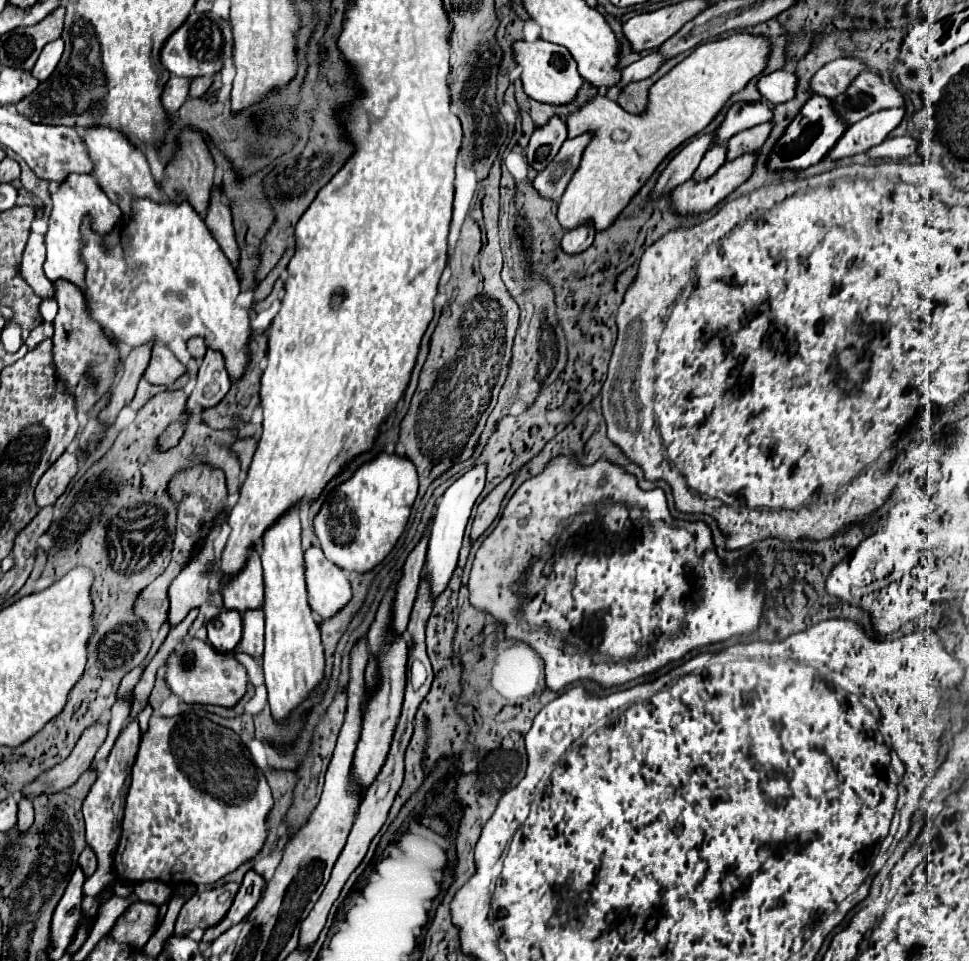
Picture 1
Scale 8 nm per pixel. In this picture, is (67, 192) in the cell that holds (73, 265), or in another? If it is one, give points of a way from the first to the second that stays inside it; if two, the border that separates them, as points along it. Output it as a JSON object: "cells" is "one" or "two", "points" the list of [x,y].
{"cells":"one","points":[[63,248],[65,237]]}

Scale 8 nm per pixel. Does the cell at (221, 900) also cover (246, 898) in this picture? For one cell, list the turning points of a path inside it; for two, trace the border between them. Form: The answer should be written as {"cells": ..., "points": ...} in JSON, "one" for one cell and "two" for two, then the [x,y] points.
{"cells":"two","points":[[206,930],[213,928],[225,919],[238,893],[239,885]]}

